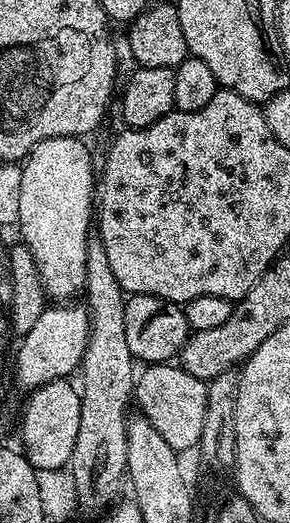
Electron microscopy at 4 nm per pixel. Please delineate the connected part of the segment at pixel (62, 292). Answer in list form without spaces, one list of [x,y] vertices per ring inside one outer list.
[[[65,135],[64,137],[52,137],[48,141],[40,141],[40,145],[36,145],[30,150],[30,154],[26,156],[21,164],[20,170],[22,176],[18,184],[20,185],[20,217],[16,224],[16,230],[19,231],[21,242],[28,245],[28,249],[32,249],[32,257],[36,261],[36,269],[40,273],[40,281],[42,288],[46,290],[47,296],[54,301],[70,301],[75,298],[74,294],[85,292],[86,290],[86,250],[92,238],[92,216],[96,211],[96,167],[90,164],[90,151],[85,147],[81,138],[73,135]]]

